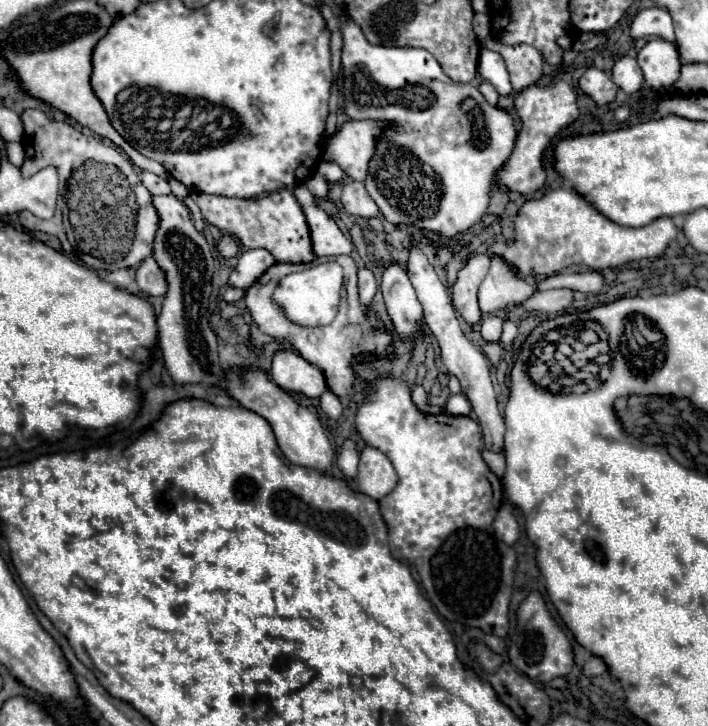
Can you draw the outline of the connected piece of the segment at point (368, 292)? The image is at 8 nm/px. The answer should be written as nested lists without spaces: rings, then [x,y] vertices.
[[[368,268],[358,270],[358,290],[360,290],[360,302],[362,304],[372,304],[372,298],[378,290],[372,270],[368,270]]]

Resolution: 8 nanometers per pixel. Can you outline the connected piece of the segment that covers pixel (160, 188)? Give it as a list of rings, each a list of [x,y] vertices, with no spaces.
[[[142,172],[142,184],[150,190],[150,194],[170,194],[168,180],[164,180],[152,172]]]

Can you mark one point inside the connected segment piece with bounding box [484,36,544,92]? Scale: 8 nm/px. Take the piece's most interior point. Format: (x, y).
(524, 63)

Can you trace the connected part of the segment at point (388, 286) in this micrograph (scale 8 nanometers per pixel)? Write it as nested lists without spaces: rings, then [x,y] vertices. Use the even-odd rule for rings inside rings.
[[[400,264],[386,266],[380,290],[394,322],[394,332],[400,338],[416,338],[418,328],[422,328],[422,306]]]

